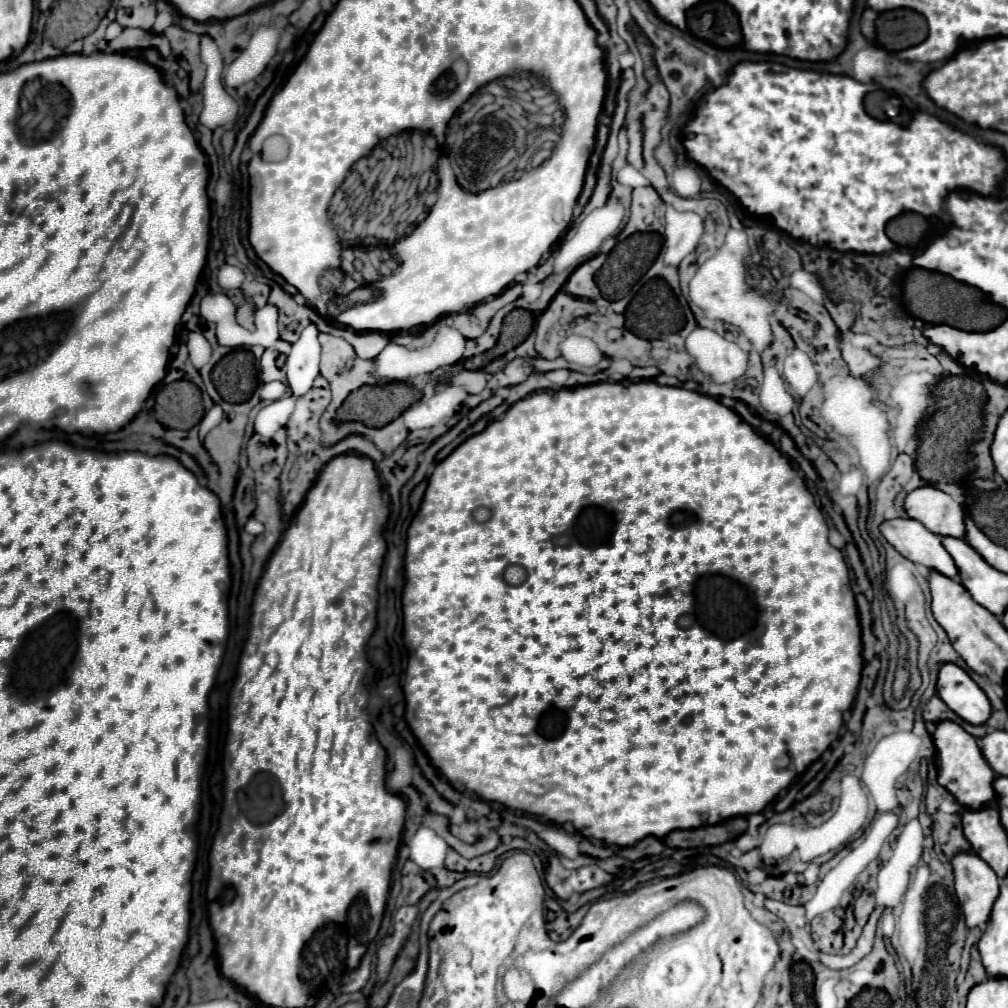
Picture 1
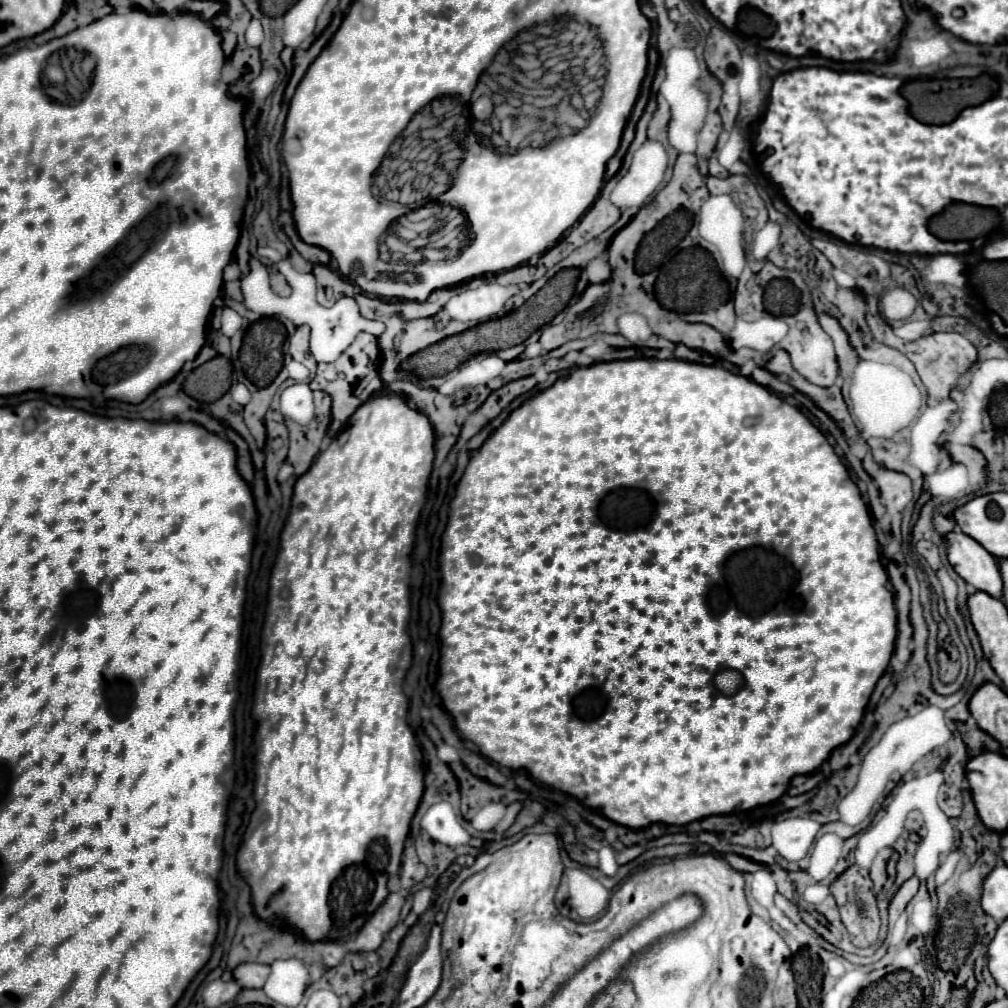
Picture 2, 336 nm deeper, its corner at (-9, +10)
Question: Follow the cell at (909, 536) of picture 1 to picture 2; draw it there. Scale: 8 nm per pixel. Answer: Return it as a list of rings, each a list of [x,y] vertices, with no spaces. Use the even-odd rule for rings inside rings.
[[[962,531],[946,533],[946,543],[948,561],[966,583],[992,597],[1002,597],[1002,577],[994,555]]]

